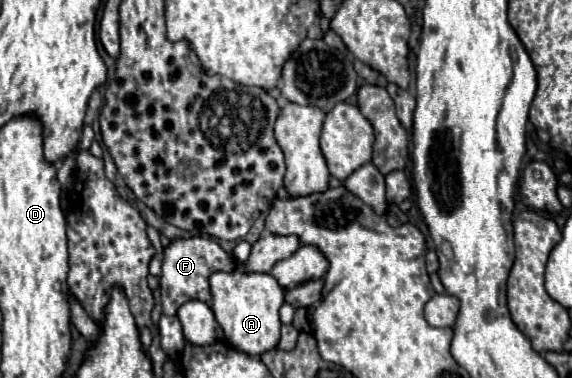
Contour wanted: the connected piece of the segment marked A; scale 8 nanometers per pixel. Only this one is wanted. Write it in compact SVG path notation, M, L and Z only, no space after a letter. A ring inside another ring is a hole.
M236 269L232 273L214 273L210 277L212 289L212 311L224 337L242 353L256 357L278 347L280 317L278 311L284 303L284 289L268 273L246 273Z

